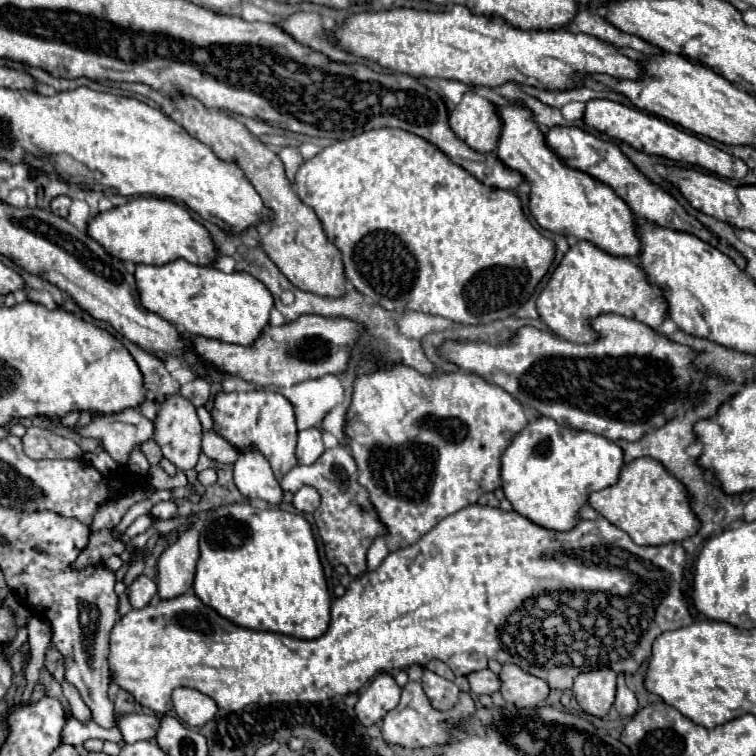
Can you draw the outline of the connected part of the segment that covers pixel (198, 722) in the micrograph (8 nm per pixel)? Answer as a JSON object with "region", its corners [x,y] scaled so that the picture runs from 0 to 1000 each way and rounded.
{"region":[[[233,910],[228,915],[228,929],[235,950],[249,960],[270,960],[288,942],[286,929],[257,910]]]}

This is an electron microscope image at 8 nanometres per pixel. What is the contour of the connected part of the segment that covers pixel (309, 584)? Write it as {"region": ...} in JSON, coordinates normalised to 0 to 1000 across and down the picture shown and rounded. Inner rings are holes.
{"region":[[[299,667],[280,675],[265,701],[265,738],[259,746],[257,786],[294,817],[331,833],[413,847],[426,841],[437,823],[437,786],[413,698],[402,683],[370,672],[341,675],[331,667]]]}

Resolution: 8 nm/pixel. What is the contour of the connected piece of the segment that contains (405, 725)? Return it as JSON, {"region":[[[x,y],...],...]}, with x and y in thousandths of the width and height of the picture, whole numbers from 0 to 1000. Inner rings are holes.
{"region":[[[548,878],[540,884],[540,905],[532,910],[532,923],[529,923],[529,931],[516,939],[508,952],[505,952],[505,974],[511,981],[519,981],[519,984],[529,984],[529,987],[540,987],[540,989],[569,989],[569,987],[587,987],[595,981],[598,971],[593,968],[598,960],[595,960],[595,952],[614,952],[619,950],[619,944],[624,944],[624,939],[630,939],[630,931],[624,926],[622,918],[614,918],[611,915],[611,926],[606,929],[603,937],[593,939],[593,942],[582,942],[582,939],[574,939],[556,907],[556,897],[561,892],[561,884]]]}

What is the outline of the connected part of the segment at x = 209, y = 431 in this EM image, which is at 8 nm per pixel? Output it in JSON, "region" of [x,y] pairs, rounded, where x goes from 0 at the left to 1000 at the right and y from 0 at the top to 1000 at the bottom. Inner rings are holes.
{"region":[[[262,540],[262,553],[267,558],[270,566],[270,582],[267,582],[267,598],[275,606],[283,606],[288,611],[299,611],[299,614],[310,614],[315,606],[315,595],[296,579],[291,579],[291,574],[286,574],[283,569],[283,558],[280,550],[272,540]]]}

